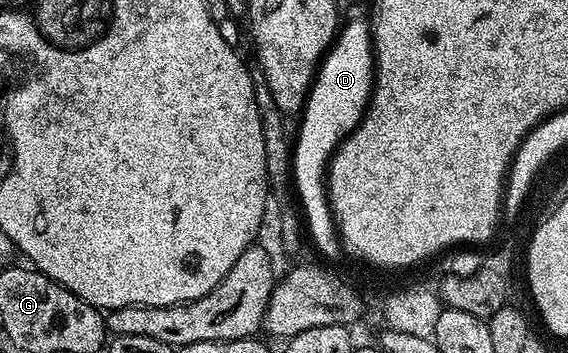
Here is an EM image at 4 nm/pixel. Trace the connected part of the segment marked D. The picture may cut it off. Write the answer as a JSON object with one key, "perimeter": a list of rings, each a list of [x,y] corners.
{"perimeter":[[[355,19],[340,28],[335,42],[328,48],[316,72],[307,102],[301,113],[303,121],[291,153],[291,179],[294,192],[301,201],[306,232],[313,239],[316,249],[326,262],[344,254],[344,246],[338,232],[335,214],[331,209],[326,185],[326,173],[339,144],[359,125],[374,86],[374,48],[370,22]]]}

